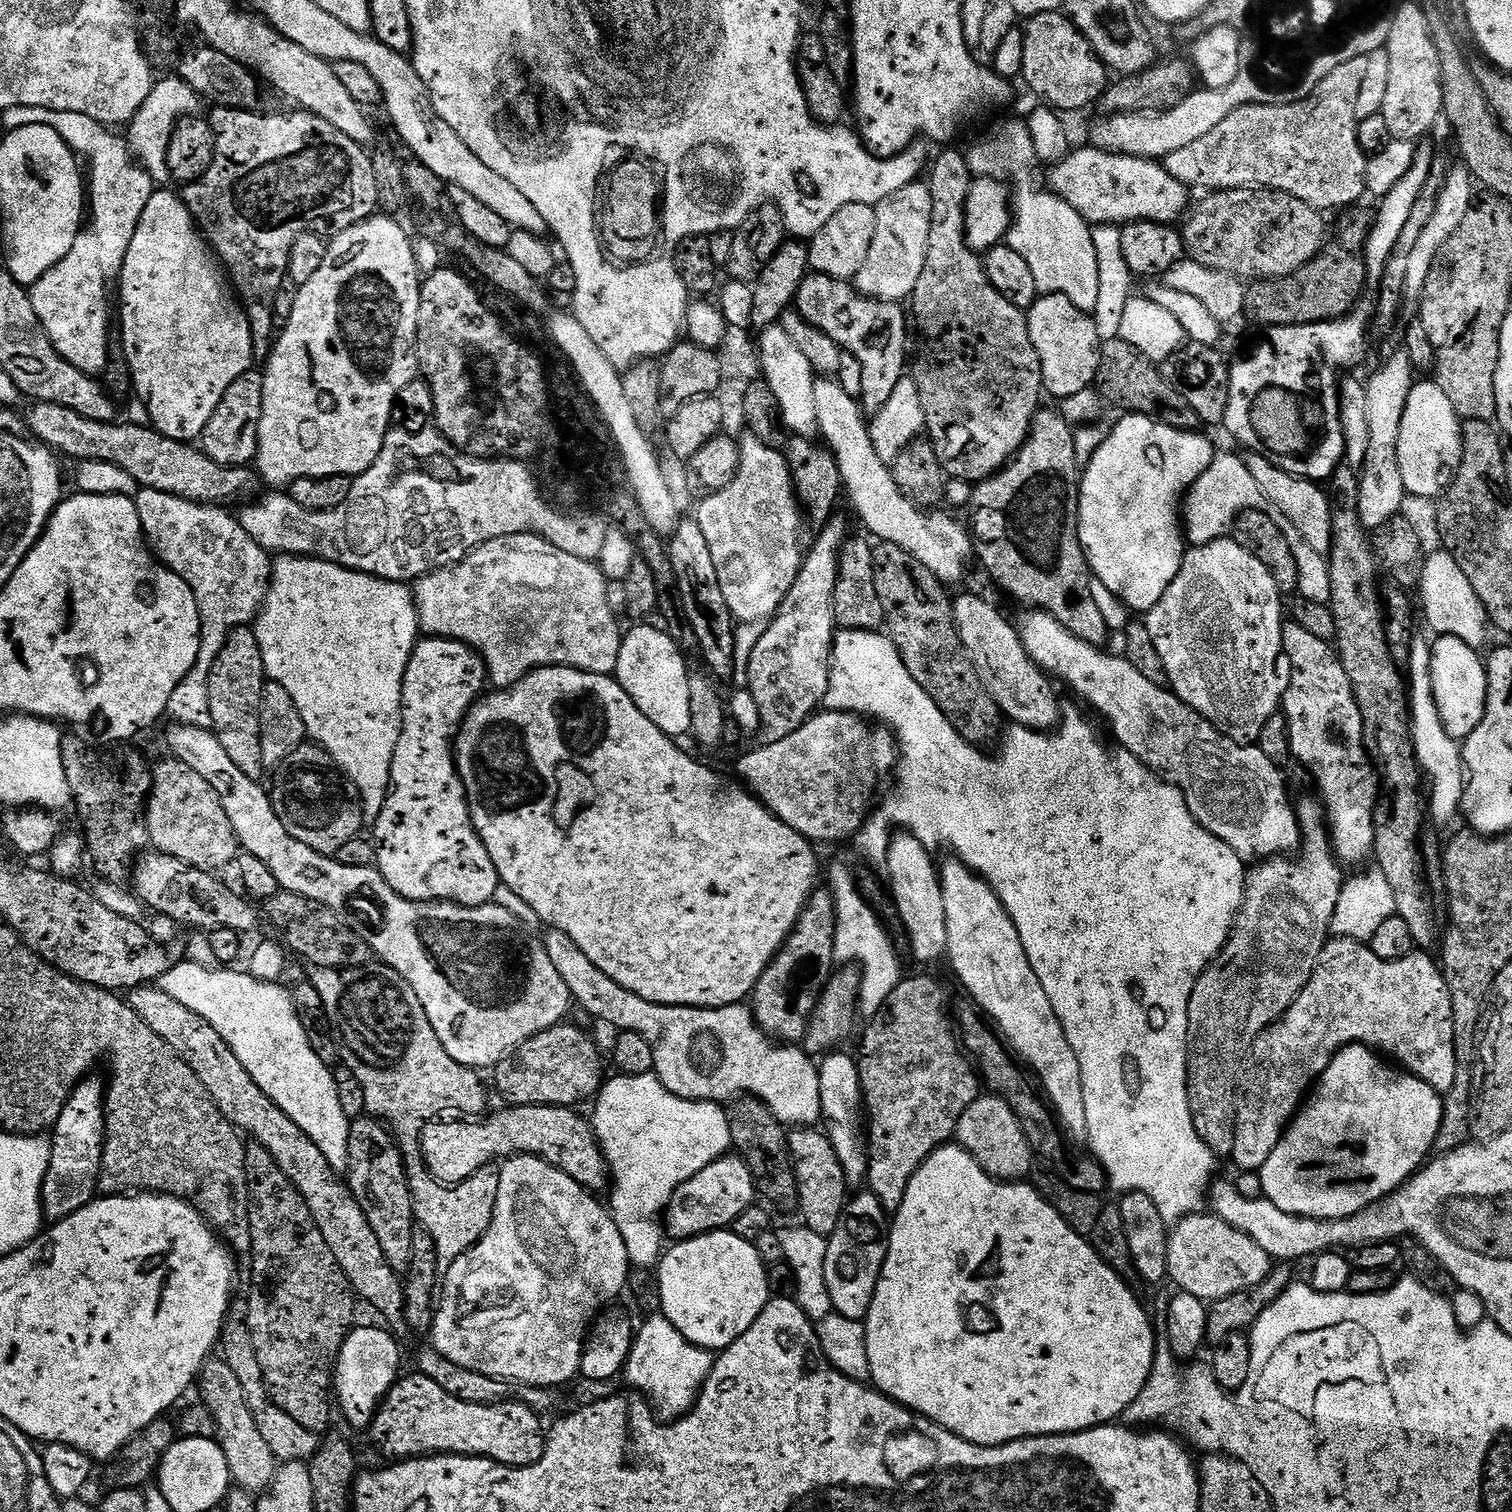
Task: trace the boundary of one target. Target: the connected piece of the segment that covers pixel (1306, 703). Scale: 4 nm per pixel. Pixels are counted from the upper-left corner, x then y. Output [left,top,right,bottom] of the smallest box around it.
[1282,622,1380,866]

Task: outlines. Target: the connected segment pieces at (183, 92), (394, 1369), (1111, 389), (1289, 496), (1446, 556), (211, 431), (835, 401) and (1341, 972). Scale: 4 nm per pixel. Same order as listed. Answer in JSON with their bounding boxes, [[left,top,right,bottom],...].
[[126,74,202,186],[334,1327,401,1429],[1094,338,1201,431],[1243,452,1332,554],[1418,551,1490,650],[202,370,264,466],[814,379,974,586],[1231,938,1456,1172]]

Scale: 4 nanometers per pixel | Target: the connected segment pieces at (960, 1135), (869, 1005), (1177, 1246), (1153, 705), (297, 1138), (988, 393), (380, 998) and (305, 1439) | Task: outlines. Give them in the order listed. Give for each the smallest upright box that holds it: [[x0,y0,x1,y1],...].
[[954,1094,1033,1182],[826,864,901,1018],[1166,1214,1274,1302],[1014,610,1298,862],[126,986,405,1333],[910,146,1044,482],[310,962,500,1274],[219,1299,322,1462]]

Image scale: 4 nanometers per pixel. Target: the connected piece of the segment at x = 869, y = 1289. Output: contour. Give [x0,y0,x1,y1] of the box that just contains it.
[826,1191,890,1321]

